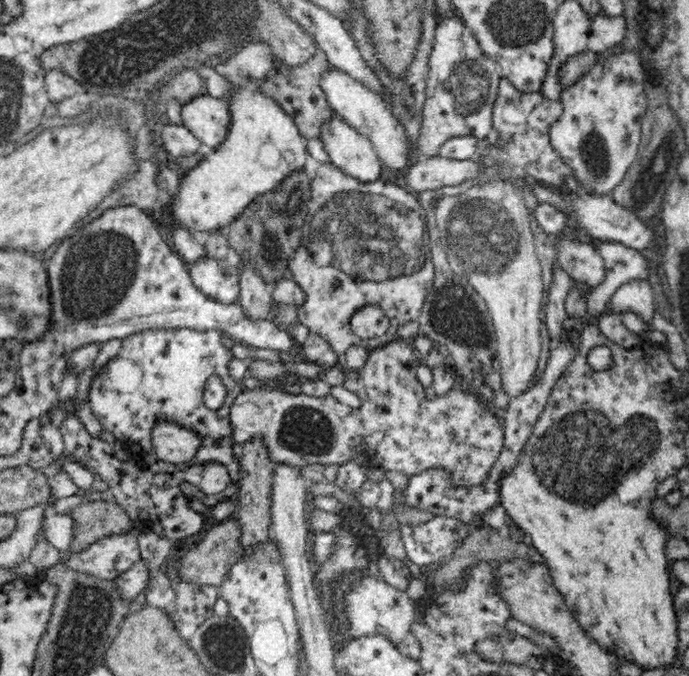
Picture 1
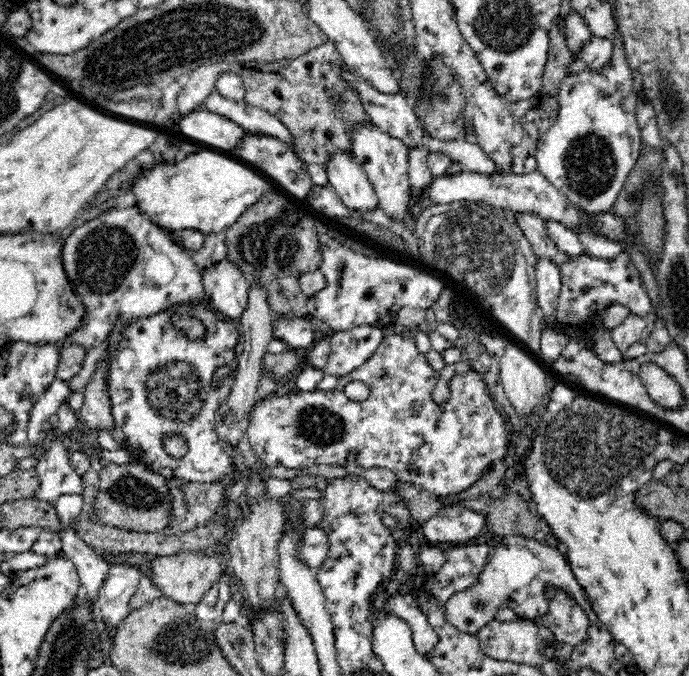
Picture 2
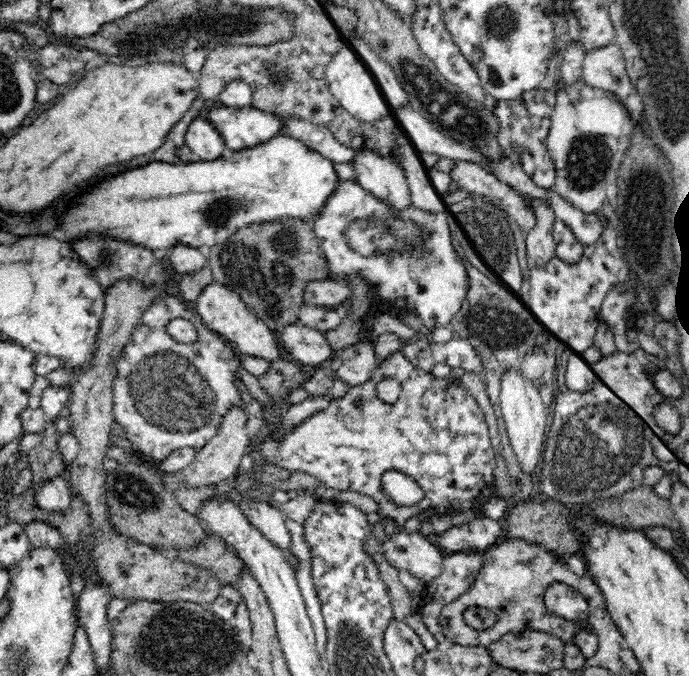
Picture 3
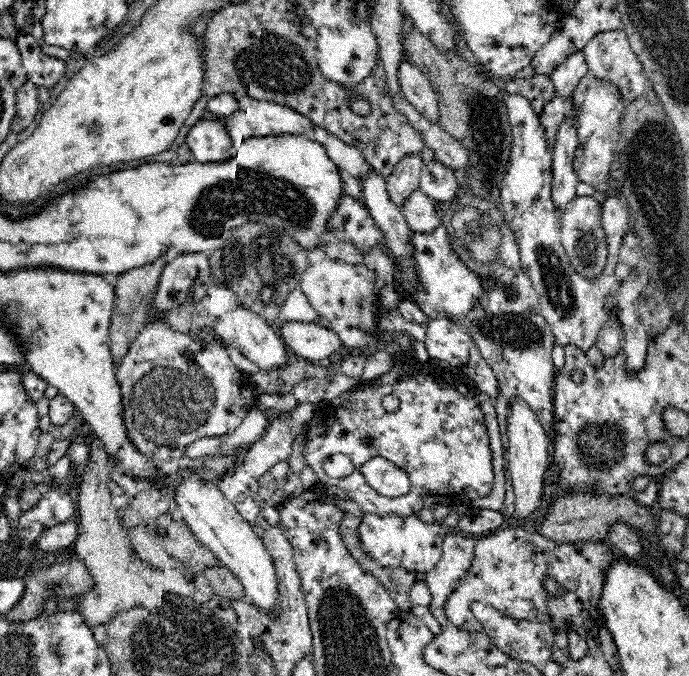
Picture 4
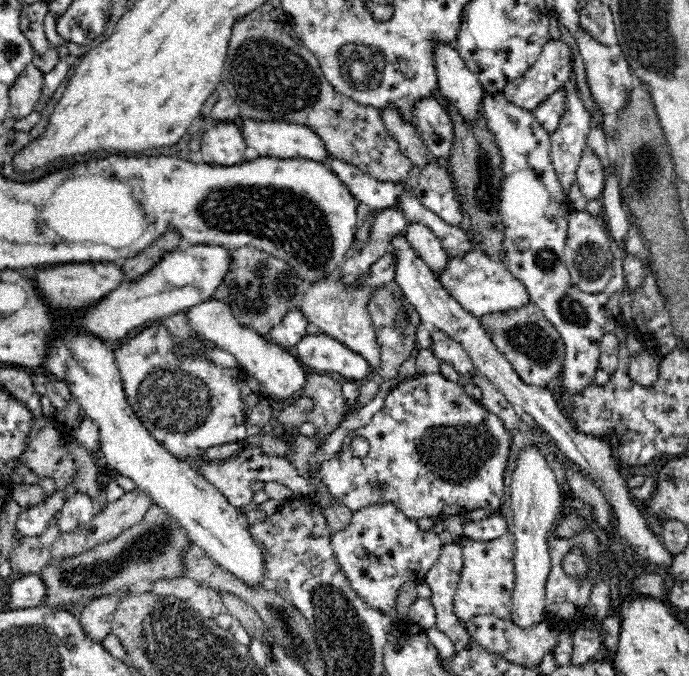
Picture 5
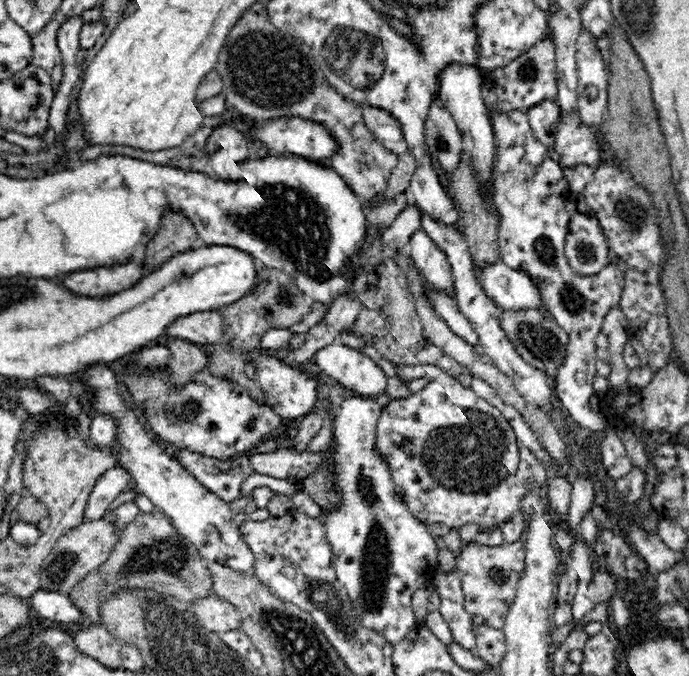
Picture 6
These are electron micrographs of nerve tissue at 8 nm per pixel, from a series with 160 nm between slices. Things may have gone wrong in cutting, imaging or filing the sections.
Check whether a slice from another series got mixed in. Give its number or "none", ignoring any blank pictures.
none

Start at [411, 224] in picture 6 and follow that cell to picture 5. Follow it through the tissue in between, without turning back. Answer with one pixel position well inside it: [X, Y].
[342, 313]

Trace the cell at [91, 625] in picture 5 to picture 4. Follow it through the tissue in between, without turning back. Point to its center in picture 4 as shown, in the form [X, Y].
[122, 582]

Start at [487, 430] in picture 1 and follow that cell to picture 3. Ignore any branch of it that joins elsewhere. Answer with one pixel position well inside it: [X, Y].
[434, 431]

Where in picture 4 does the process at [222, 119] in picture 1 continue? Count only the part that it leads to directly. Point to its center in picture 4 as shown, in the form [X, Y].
[253, 119]

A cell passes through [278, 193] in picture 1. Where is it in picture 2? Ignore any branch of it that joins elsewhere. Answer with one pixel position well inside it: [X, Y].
[275, 241]

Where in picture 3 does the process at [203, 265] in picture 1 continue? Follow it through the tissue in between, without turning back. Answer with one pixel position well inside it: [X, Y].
[221, 310]

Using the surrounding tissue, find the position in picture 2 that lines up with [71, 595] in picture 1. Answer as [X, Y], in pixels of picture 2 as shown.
[67, 591]

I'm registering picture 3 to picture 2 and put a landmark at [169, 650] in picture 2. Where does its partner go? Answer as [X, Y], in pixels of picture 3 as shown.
[167, 651]

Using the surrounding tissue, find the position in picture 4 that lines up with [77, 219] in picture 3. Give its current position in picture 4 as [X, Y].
[74, 237]

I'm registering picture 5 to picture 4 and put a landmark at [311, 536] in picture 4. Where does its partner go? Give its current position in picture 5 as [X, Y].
[312, 544]

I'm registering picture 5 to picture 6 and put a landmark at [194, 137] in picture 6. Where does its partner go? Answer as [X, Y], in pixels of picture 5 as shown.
[188, 129]

